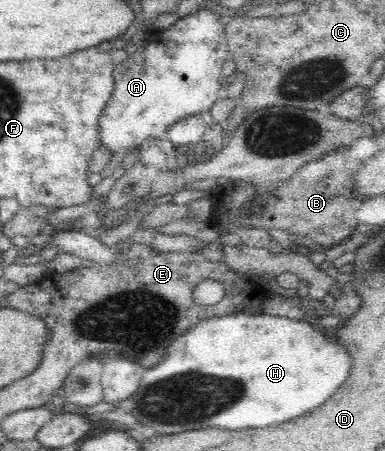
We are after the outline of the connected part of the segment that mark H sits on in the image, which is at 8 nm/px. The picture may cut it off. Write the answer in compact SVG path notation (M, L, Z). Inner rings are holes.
M234 313L200 320L168 347L160 363L145 370L138 389L119 407L134 415L138 428L150 427L162 434L205 427L254 429L290 421L322 405L348 377L350 354L336 343L330 331L316 330L307 319Z

